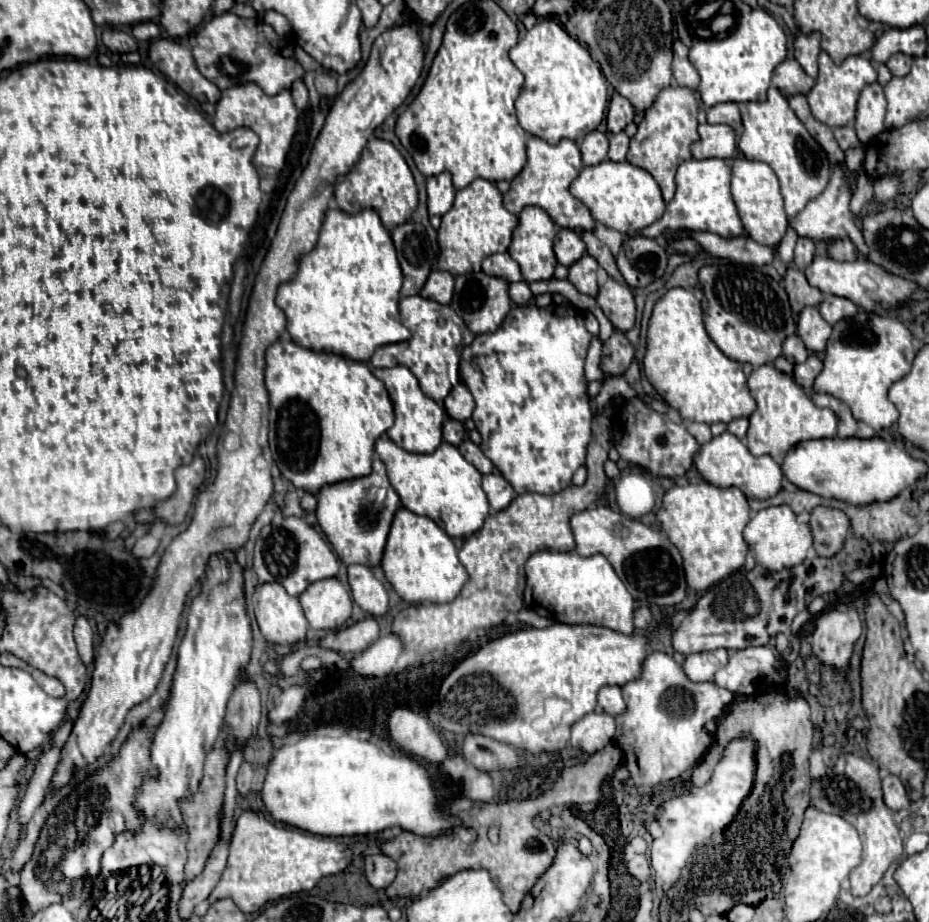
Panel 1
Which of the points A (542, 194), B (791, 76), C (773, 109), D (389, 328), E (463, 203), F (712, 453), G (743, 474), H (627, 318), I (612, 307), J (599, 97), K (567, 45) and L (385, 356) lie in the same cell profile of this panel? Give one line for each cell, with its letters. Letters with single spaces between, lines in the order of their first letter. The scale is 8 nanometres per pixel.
A
B
C
D
E
F G
H I
J K
L

